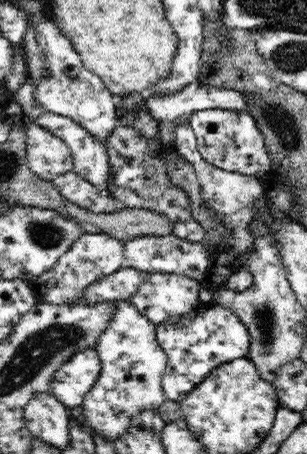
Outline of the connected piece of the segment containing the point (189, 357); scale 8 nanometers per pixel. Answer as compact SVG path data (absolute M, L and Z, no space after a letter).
M218 304L200 305L182 316L173 316L158 323L156 339L168 360L161 385L167 400L174 402L184 400L188 392L203 383L222 364L246 358L252 345L251 332L240 317Z

